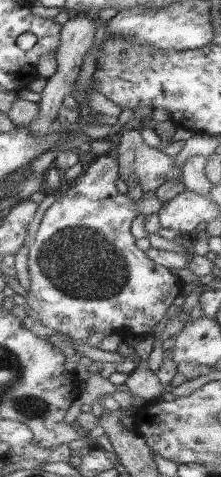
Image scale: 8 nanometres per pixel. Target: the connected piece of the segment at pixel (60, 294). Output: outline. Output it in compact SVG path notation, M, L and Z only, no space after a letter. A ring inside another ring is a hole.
M110 154L101 155L93 164L83 171L73 183L70 184L67 194L56 200L49 208L44 212L43 218L40 223L40 227L37 232L37 237L33 246L29 246L28 258L28 272L31 281L31 289L27 292L27 303L31 307L31 311L28 316L36 318L41 321L41 324L61 332L61 336L69 336L77 344L87 343L87 339L91 334L95 332L102 332L105 335L112 335L113 333L121 334L123 338L129 335L143 335L148 336L154 334L155 326L158 322L161 322L165 318L167 309L171 306L173 300L177 296L181 296L185 283L179 280L169 269L165 266L155 264L146 252L143 252L141 248L137 248L136 239L131 234L130 226L132 220L139 214L157 214L163 203L155 193L144 193L142 198L133 200L127 195L122 194L117 189L115 182L118 178L118 159L111 157Z

